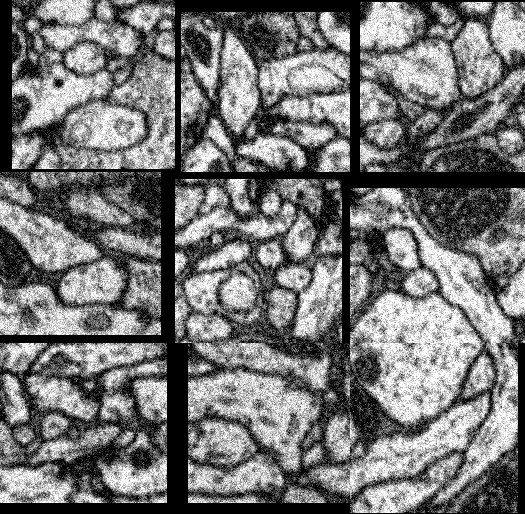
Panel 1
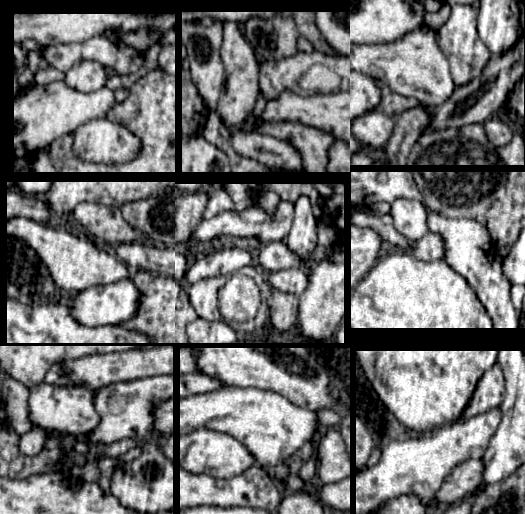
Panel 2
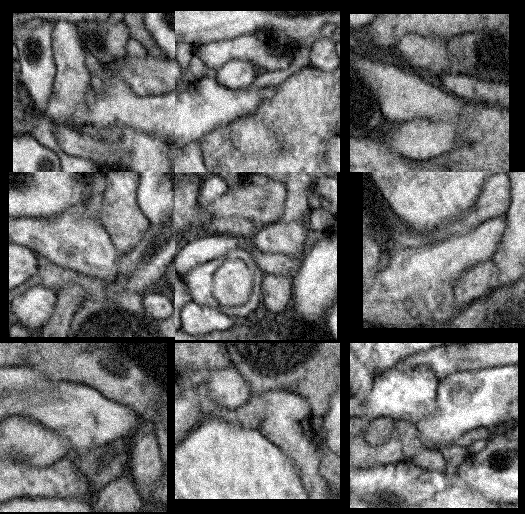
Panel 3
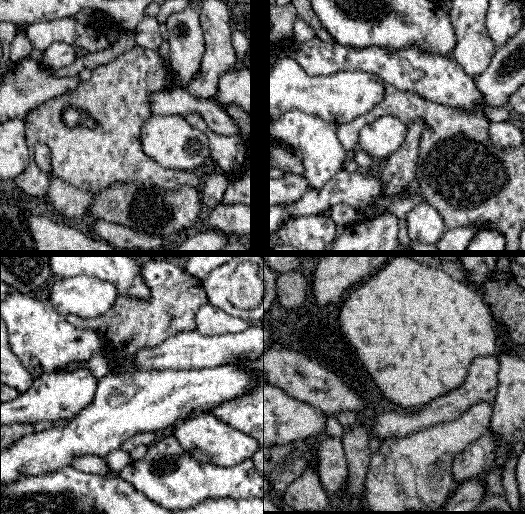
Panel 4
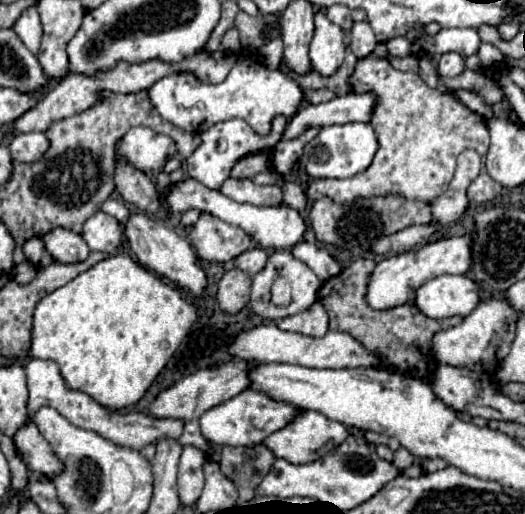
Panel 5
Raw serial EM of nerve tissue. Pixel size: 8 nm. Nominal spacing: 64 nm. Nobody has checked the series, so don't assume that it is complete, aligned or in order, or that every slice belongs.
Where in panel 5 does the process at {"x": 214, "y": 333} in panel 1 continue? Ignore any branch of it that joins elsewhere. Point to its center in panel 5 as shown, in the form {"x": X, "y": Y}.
{"x": 312, "y": 323}

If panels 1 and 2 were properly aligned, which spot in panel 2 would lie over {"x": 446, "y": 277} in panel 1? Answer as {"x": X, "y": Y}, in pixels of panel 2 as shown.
{"x": 448, "y": 246}

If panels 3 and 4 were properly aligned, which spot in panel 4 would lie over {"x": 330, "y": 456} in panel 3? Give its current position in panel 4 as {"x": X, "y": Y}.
{"x": 517, "y": 297}

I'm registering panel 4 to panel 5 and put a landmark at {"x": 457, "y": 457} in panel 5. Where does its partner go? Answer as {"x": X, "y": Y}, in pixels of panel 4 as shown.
{"x": 68, "y": 457}

